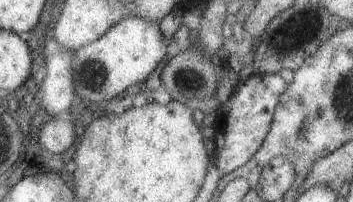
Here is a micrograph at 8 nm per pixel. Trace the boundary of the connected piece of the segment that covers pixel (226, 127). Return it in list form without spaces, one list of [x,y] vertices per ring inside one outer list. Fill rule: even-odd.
[[[249,70],[234,85],[227,100],[219,104],[212,125],[215,143],[214,163],[221,174],[245,165],[261,147],[263,138],[271,127],[274,109],[285,89],[287,84],[278,73],[263,74]]]

